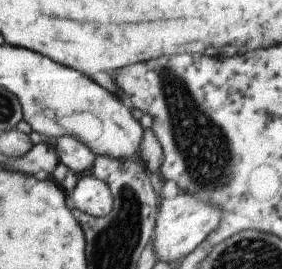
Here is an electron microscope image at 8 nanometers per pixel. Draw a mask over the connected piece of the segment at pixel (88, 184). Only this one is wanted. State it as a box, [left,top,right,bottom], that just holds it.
[71,175,112,217]

